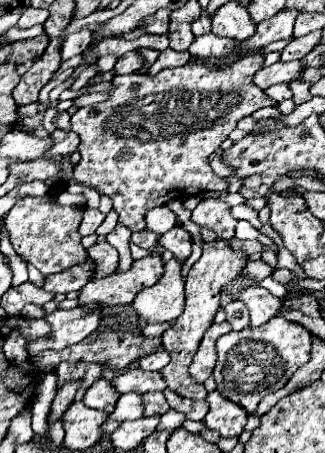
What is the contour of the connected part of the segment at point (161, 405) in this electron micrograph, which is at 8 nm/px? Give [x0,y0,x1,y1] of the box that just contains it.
[142,392,170,414]

